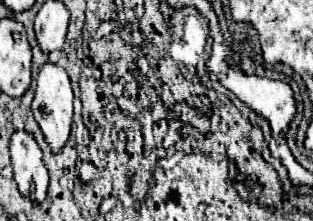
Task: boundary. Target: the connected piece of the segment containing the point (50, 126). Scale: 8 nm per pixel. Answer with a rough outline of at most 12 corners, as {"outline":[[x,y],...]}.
{"outline":[[43,64],[33,116],[51,152],[71,132],[73,90],[67,72]]}

